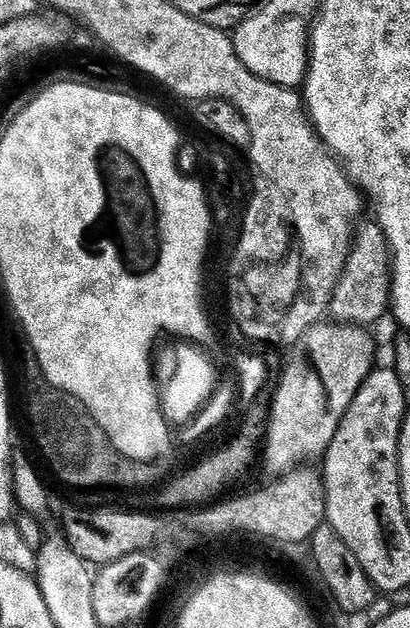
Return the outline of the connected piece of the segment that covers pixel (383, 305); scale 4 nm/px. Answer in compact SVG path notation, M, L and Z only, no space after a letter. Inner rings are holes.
M369 223L364 230L355 234L352 247L348 250L348 262L332 294L330 310L337 322L353 323L361 327L375 326L378 318L390 309L392 296L392 267L388 251L388 241L380 226Z

